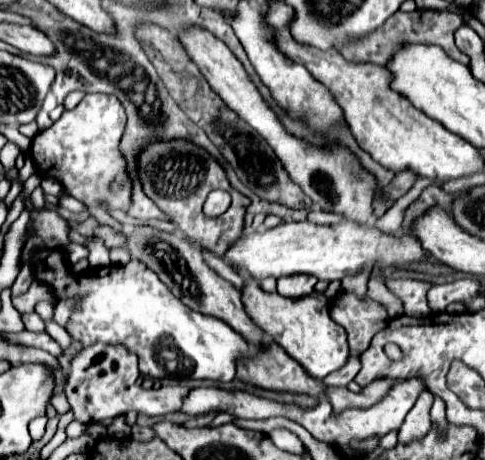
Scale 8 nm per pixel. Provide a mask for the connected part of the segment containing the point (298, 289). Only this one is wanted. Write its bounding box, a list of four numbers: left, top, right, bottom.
[277,275,317,297]

